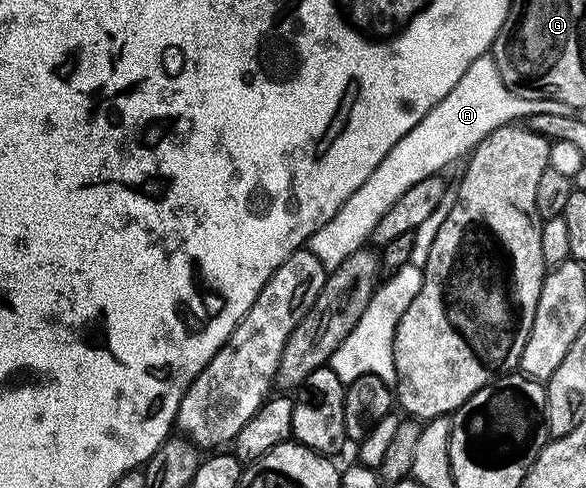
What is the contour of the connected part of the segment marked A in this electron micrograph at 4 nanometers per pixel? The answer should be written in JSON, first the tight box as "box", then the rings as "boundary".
{"box":[311,55,568,271],"boundary":[[[484,55],[473,59],[465,75],[457,79],[457,87],[453,87],[453,91],[449,91],[441,103],[428,111],[425,119],[421,119],[413,131],[406,133],[395,144],[393,151],[381,159],[373,175],[369,175],[369,179],[365,179],[365,183],[361,183],[361,187],[357,187],[357,191],[345,199],[337,215],[333,215],[329,223],[311,236],[311,253],[317,255],[317,259],[321,259],[329,271],[336,269],[346,257],[353,255],[353,251],[364,248],[370,242],[373,227],[381,223],[381,217],[389,211],[389,207],[393,207],[393,203],[397,203],[397,199],[401,199],[401,195],[405,195],[405,191],[409,191],[409,187],[421,183],[421,179],[436,176],[459,158],[470,154],[497,127],[542,113],[565,115],[568,112],[567,106],[560,101],[522,97],[514,93],[501,79],[494,57]]]}

